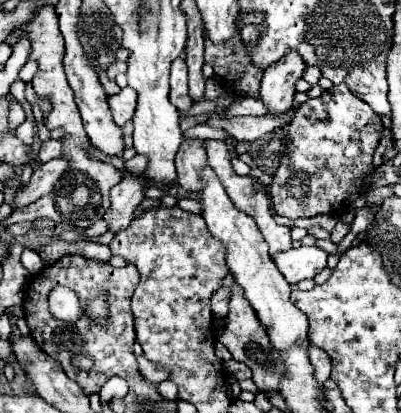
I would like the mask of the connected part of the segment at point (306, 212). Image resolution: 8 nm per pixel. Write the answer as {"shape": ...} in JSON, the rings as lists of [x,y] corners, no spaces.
{"shape":[[[345,84],[329,88],[321,98],[311,98],[305,104],[297,106],[293,122],[287,126],[291,134],[291,144],[287,148],[287,158],[281,160],[277,174],[273,176],[273,184],[269,188],[273,198],[273,208],[279,216],[297,220],[297,218],[313,218],[317,214],[339,214],[347,204],[351,192],[361,190],[363,180],[361,174],[371,170],[373,152],[381,138],[381,118],[371,110],[369,104],[355,98]]]}

